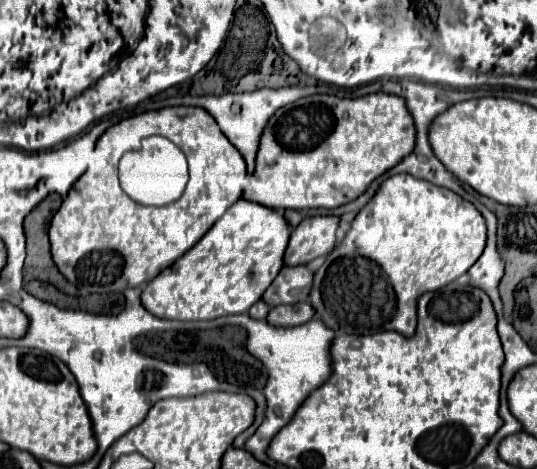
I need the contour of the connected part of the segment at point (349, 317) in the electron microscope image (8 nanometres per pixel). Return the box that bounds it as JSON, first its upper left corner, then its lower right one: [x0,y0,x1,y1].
[311,174,487,336]

